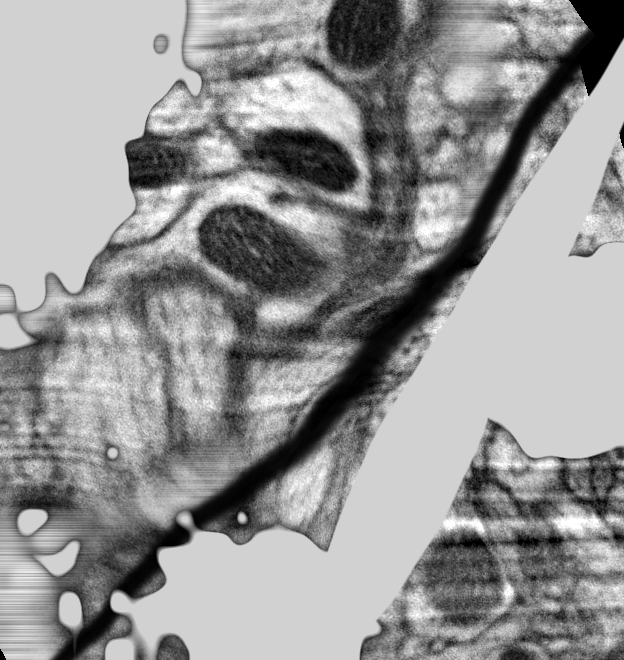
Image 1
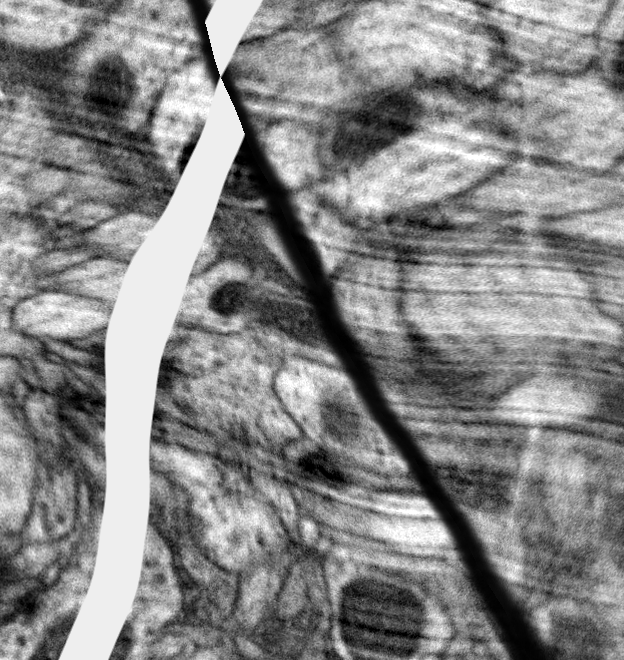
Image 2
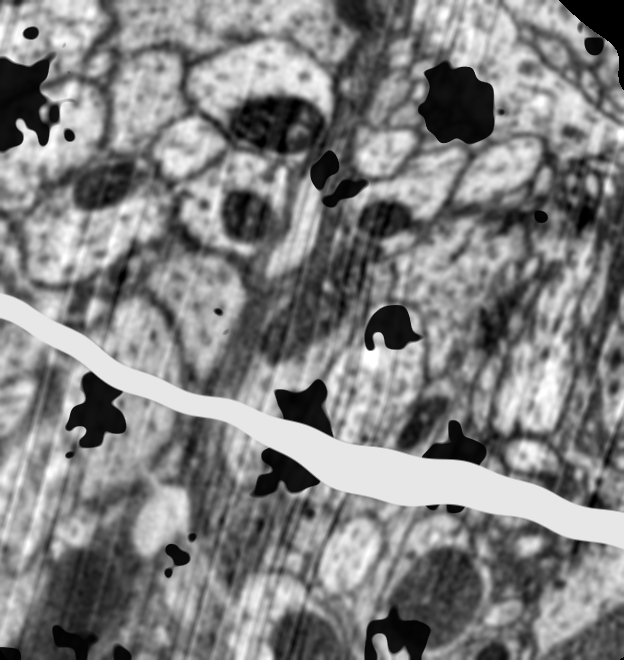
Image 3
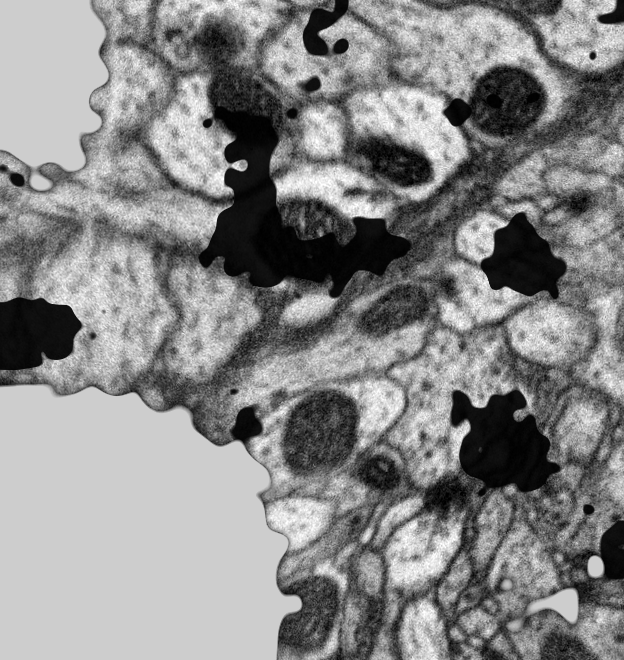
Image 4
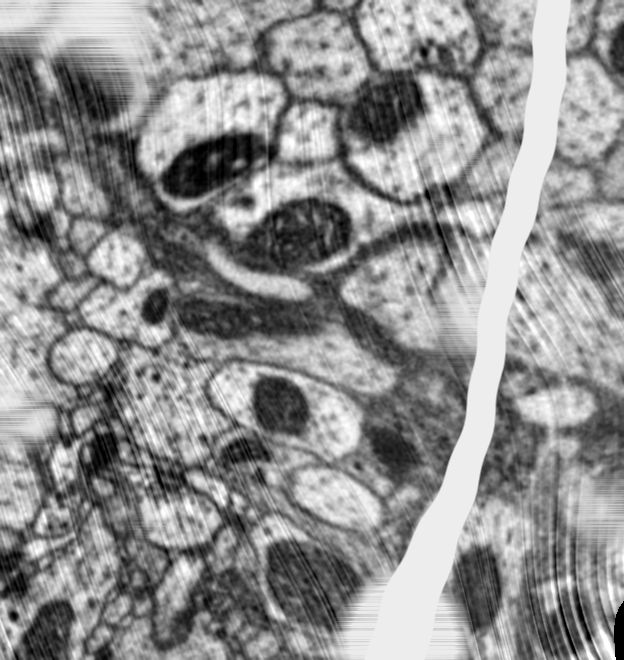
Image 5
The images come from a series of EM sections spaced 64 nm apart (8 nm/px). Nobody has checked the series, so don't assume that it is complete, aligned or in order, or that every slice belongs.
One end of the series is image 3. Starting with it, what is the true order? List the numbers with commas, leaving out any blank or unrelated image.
3, 2, 5, 1, 4

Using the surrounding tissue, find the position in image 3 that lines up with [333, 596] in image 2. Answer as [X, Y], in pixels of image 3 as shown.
[466, 544]

